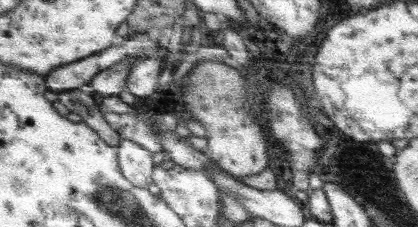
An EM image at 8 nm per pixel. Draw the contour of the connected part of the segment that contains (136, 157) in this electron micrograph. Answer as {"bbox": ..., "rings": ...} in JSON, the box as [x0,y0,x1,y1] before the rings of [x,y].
{"bbox":[117,139,155,189],"rings":[[[121,139],[117,149],[119,149],[119,167],[123,177],[127,177],[135,187],[147,189],[153,175],[151,169],[155,169],[149,151],[129,139]]]}

